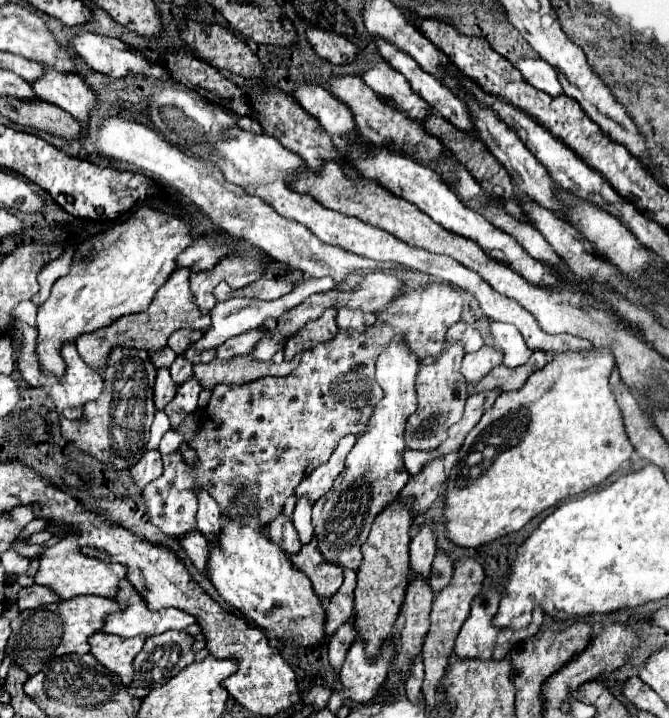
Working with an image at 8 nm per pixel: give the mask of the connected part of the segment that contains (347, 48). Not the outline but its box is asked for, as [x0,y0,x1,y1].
[306,26,358,66]

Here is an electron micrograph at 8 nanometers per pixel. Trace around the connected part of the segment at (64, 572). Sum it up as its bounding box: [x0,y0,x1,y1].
[9,534,126,600]

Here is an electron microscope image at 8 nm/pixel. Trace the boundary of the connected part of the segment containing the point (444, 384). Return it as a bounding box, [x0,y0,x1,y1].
[406,342,468,450]

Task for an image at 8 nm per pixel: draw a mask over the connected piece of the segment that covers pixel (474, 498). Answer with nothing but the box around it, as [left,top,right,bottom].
[444,348,634,548]

